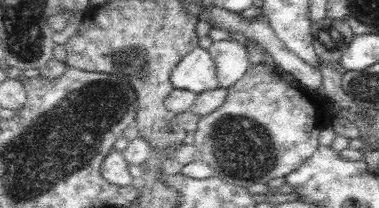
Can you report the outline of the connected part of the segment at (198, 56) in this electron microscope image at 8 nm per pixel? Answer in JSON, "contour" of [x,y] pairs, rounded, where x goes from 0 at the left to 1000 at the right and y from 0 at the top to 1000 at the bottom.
{"contour":[[[525,221],[464,298],[449,380],[456,428],[501,433],[517,452],[580,413],[554,255]]]}

